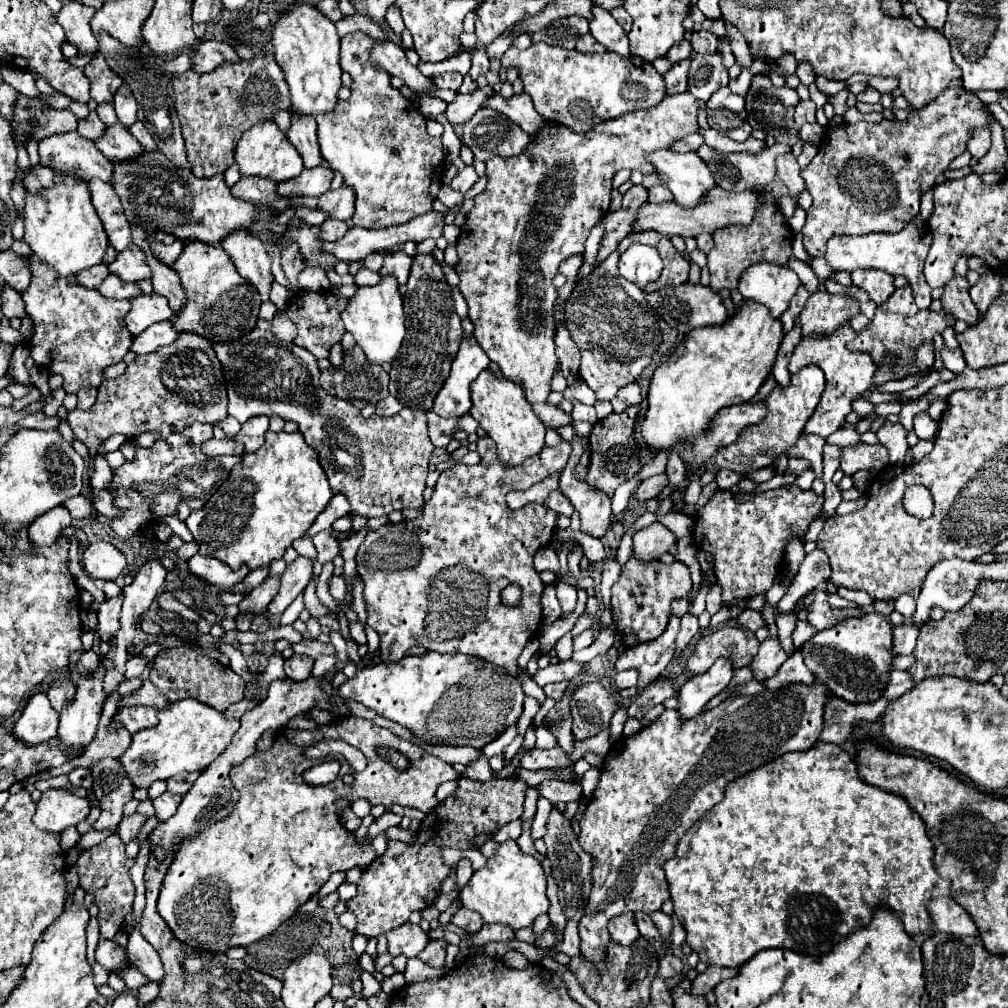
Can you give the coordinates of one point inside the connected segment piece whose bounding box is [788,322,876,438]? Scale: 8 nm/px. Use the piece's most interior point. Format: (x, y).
(848, 374)

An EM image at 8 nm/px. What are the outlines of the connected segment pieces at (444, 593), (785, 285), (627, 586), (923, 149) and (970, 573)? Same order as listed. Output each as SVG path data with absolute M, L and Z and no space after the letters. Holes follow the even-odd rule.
M478 438L476 452L484 464L454 464L450 470L440 474L434 494L424 504L424 514L420 514L420 536L406 524L386 524L378 530L368 530L362 546L358 548L356 562L358 574L364 582L368 626L372 626L380 636L380 658L384 662L398 662L408 648L423 646L426 650L442 654L472 654L502 666L516 676L516 660L542 622L540 596L544 584L534 570L532 558L542 546L550 544L558 514L544 504L528 504L526 508L510 510L506 506L506 494L512 490L526 490L546 476L562 470L568 462L570 448L570 442L560 440L556 446L544 446L536 458L528 458L522 466L506 468L498 460L492 438ZM510 584L516 584L522 590L518 608L504 606L500 600L502 588Z
M758 262L744 270L738 290L744 298L764 304L774 318L780 318L800 284L802 282L798 280L796 272L792 272L788 266Z
M630 556L622 566L618 582L612 586L612 614L614 624L618 626L618 636L626 646L636 646L640 642L650 642L658 638L668 624L670 604L674 598L688 594L692 590L690 572L682 562L670 566L656 562L640 562L636 556Z
M956 86L956 88L948 88L944 90L944 94L940 94L940 98L934 98L932 102L928 102L928 106L924 106L924 110L912 110L908 108L908 118L904 122L900 120L882 120L878 124L870 124L870 122L856 122L856 124L846 124L846 122L840 122L836 126L832 126L832 130L828 128L824 132L824 138L818 146L818 154L814 156L814 160L800 170L800 176L806 184L806 190L810 192L812 196L812 206L808 210L808 218L806 218L806 224L802 228L802 238L804 238L804 248L806 252L812 256L812 258L818 258L818 256L824 256L824 250L826 250L826 242L832 238L832 236L838 236L838 234L870 234L870 232L900 232L916 214L918 214L918 208L920 208L920 196L924 192L928 192L930 188L934 188L934 180L938 174L942 174L948 164L960 156L964 150L966 150L966 140L970 138L972 130L982 126L982 128L988 128L988 122L990 122L990 112L986 110L986 106L982 106L982 102L972 96L970 92L966 92L962 86Z
M942 560L936 566L932 566L932 570L928 572L922 592L918 596L918 608L916 614L912 616L912 622L916 626L922 626L924 622L928 622L928 614L934 606L942 608L942 610L960 610L974 594L974 588L980 580L994 580L994 564L978 564L978 562L966 562L966 560Z

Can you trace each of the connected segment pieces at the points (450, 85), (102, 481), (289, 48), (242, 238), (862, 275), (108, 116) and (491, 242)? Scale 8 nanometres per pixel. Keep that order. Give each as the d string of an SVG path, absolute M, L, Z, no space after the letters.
M450 72L450 74L440 74L440 76L432 76L432 80L436 82L436 88L448 88L448 90L458 90L462 84L462 74L458 72Z
M96 454L94 466L96 466L96 470L94 470L92 480L90 480L92 488L96 488L96 490L106 490L106 488L110 488L110 480L112 480L112 468L108 466L106 458L104 458L104 456L100 456L100 454Z
M296 2L280 14L270 28L274 58L284 70L284 78L290 88L292 110L296 114L326 114L332 112L338 102L338 90L342 86L340 60L340 36L336 26L324 18L316 6Z
M234 230L232 234L228 234L228 238L224 238L224 242L220 242L220 246L232 258L238 274L250 280L266 302L270 286L274 282L270 272L270 258L264 252L262 242L254 234L246 232L248 230Z
M854 270L852 272L852 280L858 288L866 290L868 296L880 306L882 302L886 302L892 292L894 292L894 276L882 272L882 270Z
M98 104L96 112L98 112L98 118L100 118L106 126L114 126L114 122L118 120L116 114L114 114L114 106L112 106L112 104Z
M688 92L684 94L678 94L678 96L666 96L664 102L660 102L660 106L652 108L652 110L636 110L636 112L628 112L624 114L624 118L612 118L612 122L602 122L600 126L594 126L592 130L588 130L586 134L576 134L556 122L546 122L544 128L540 128L532 140L532 146L528 146L528 150L524 150L524 154L518 154L518 156L512 156L512 158L500 158L500 156L492 156L490 160L486 160L486 190L480 192L476 198L474 198L474 208L470 210L470 214L466 216L466 224L460 228L460 236L458 236L458 242L456 242L456 250L458 250L458 264L454 266L460 282L458 282L458 288L468 304L468 318L472 320L474 324L474 336L478 340L478 344L482 346L482 350L488 354L488 358L502 370L504 378L508 380L514 380L514 382L522 382L524 386L524 392L526 392L526 398L528 402L532 402L532 408L536 412L536 416L548 426L548 428L560 428L560 426L566 426L572 424L572 416L570 414L564 414L560 408L556 406L548 406L546 404L546 398L550 394L550 380L554 376L554 372L558 370L558 358L554 354L554 320L552 320L552 314L554 314L554 302L558 298L558 292L552 284L552 278L558 274L558 266L564 258L572 256L572 254L584 254L584 242L590 234L590 230L606 216L608 212L608 206L610 206L610 192L612 192L612 178L618 170L626 168L626 170L640 170L642 174L652 174L654 168L646 162L646 154L658 150L658 148L670 148L672 142L688 136L688 134L694 134L698 132L698 124L696 124L696 98Z

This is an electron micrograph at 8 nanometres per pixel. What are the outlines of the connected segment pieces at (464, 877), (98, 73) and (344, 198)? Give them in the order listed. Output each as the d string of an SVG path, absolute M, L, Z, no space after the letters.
M462 858L460 862L458 862L458 866L456 866L456 874L458 874L458 886L462 888L468 880L470 880L470 876L472 876L472 866L468 866L468 858Z
M96 52L92 62L84 68L84 74L88 76L88 80L92 84L92 98L96 102L112 102L114 92L122 86L120 76L108 68L108 64L100 52Z
M340 186L338 190L328 190L320 196L318 208L328 212L336 220L350 220L354 214L354 200L350 186Z

